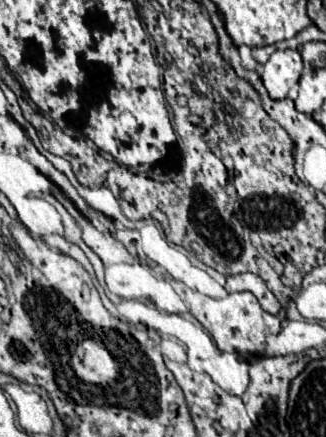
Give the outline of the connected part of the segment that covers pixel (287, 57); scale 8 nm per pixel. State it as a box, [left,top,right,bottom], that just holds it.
[261,48,303,100]

